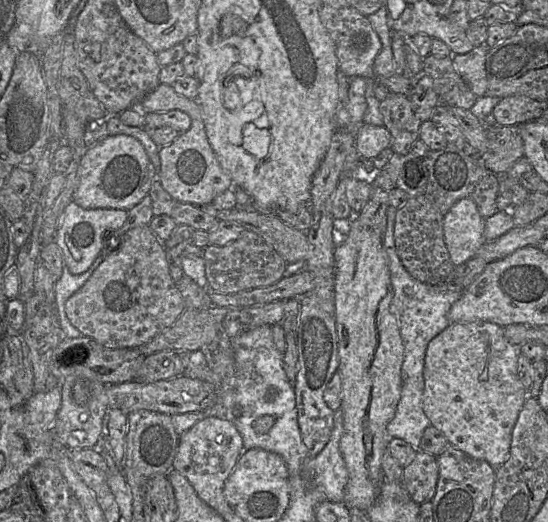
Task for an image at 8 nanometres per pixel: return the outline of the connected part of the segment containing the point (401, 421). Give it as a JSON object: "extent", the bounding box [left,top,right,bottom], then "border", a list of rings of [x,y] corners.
{"extent":[383,206,462,453],"border":[[[388,206],[386,214],[386,231],[383,236],[383,246],[388,259],[390,281],[393,289],[390,312],[395,317],[398,325],[404,352],[401,367],[401,397],[395,416],[387,425],[387,435],[389,438],[399,438],[406,441],[417,453],[417,451],[420,450],[419,446],[424,430],[431,426],[431,422],[426,417],[422,406],[424,392],[423,370],[426,349],[431,340],[444,331],[450,324],[448,313],[453,304],[460,299],[462,292],[448,291],[447,288],[426,285],[413,279],[409,275],[401,264],[395,250],[395,215],[396,209]]]}

